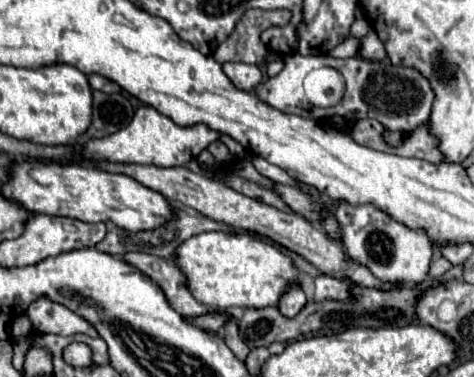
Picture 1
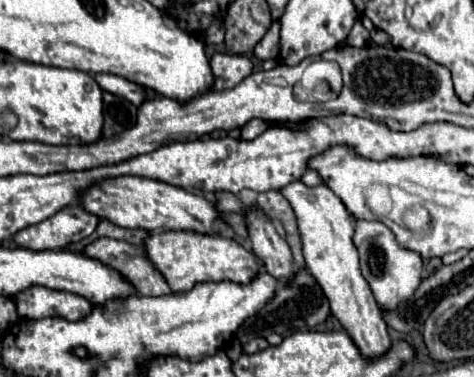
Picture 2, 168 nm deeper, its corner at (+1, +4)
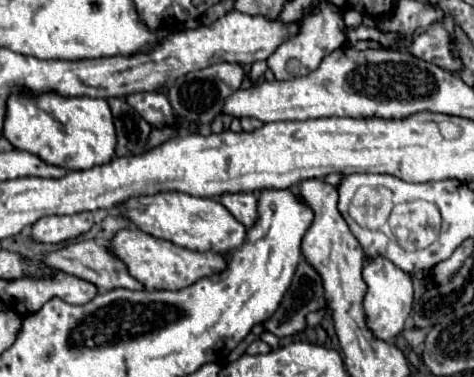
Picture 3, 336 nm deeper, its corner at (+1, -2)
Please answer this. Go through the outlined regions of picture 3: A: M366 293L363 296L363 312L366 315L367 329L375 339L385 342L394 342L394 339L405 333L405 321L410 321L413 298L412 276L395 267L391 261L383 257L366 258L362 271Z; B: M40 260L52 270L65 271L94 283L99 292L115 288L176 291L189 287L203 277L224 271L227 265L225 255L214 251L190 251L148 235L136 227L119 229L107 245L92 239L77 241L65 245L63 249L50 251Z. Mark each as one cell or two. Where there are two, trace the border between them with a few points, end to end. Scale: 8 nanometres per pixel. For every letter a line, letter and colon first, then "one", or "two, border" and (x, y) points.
A: one
B: two, border (107, 245), (108, 250), (121, 261), (126, 270), (144, 287)

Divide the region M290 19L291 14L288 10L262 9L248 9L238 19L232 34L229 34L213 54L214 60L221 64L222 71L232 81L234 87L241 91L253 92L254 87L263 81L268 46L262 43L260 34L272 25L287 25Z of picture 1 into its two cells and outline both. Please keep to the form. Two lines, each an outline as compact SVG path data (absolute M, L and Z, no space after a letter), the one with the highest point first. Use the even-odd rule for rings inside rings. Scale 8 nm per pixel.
M248 9L236 22L236 28L214 51L214 60L249 63L265 67L268 46L261 41L261 33L272 25L287 25L291 19L288 10Z
M227 62L221 64L221 67L234 87L241 91L253 92L254 87L265 77L265 71L261 66L249 63Z

